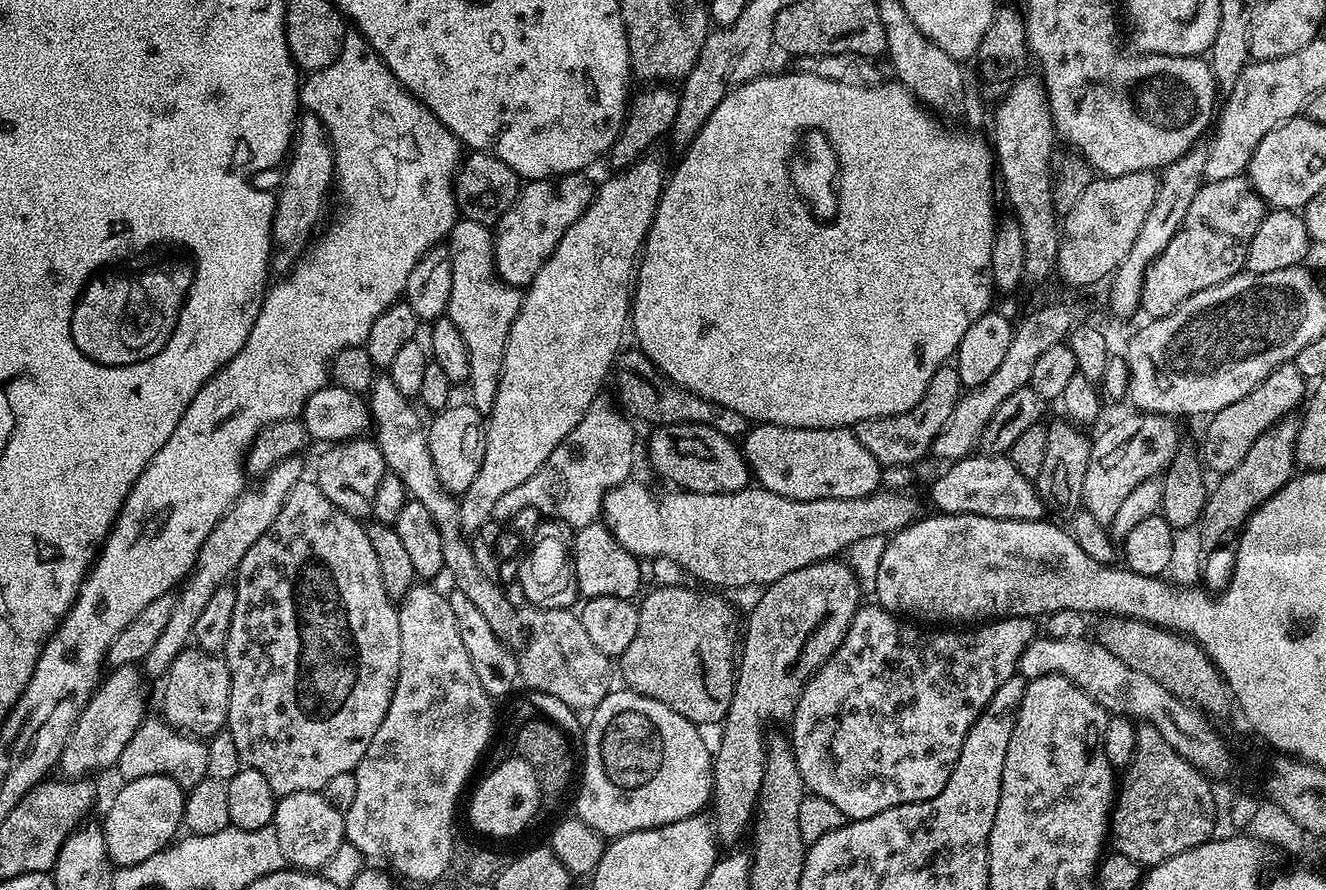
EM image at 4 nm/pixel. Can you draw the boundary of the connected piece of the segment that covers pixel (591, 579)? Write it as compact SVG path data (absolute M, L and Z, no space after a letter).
M597 522L588 524L575 533L570 544L572 565L576 571L576 591L581 597L593 600L603 596L613 596L632 600L640 588L640 564L637 557L631 556L619 542L607 524Z

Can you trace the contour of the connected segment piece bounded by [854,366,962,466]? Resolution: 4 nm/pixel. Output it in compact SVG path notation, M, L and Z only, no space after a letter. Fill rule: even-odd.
M956 367L939 368L934 378L930 378L926 394L922 394L922 398L913 408L897 416L870 418L855 424L854 431L858 442L862 442L862 446L866 446L870 454L874 454L881 466L916 464L924 455L927 457L931 453L932 443L950 422L950 414L954 414L954 406L960 401L961 395L962 385Z

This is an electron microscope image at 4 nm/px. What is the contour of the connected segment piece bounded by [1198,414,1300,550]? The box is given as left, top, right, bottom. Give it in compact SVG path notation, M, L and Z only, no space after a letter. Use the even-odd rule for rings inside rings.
M1289 414L1283 420L1270 426L1250 446L1246 458L1234 466L1234 470L1223 473L1220 480L1208 493L1204 513L1198 521L1201 542L1205 549L1216 548L1228 539L1235 537L1247 524L1248 519L1258 511L1278 490L1282 490L1293 479L1296 462L1296 439L1300 433L1300 420Z

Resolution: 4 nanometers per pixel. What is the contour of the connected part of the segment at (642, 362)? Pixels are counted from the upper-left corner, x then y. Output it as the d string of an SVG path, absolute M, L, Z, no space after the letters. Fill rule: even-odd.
M639 347L621 351L617 355L614 365L614 380L616 376L616 396L619 407L629 417L637 421L649 420L652 426L669 424L701 424L712 427L721 434L731 438L743 437L748 431L750 422L738 410L730 410L730 406L718 406L701 396L695 396L693 392L687 392L678 387L654 366L654 362ZM637 416L637 417L636 417Z

